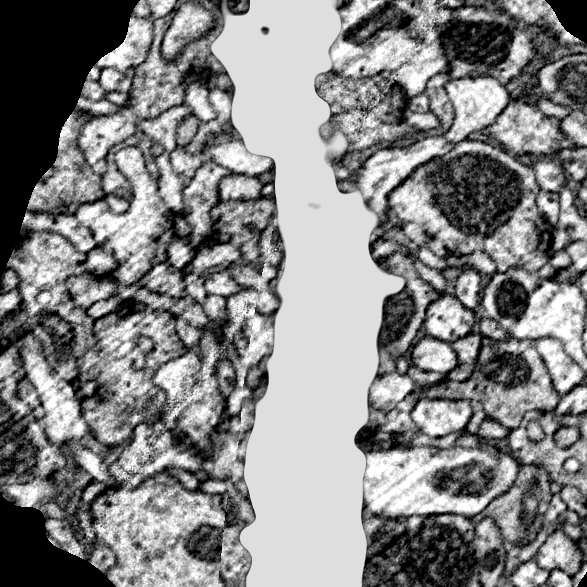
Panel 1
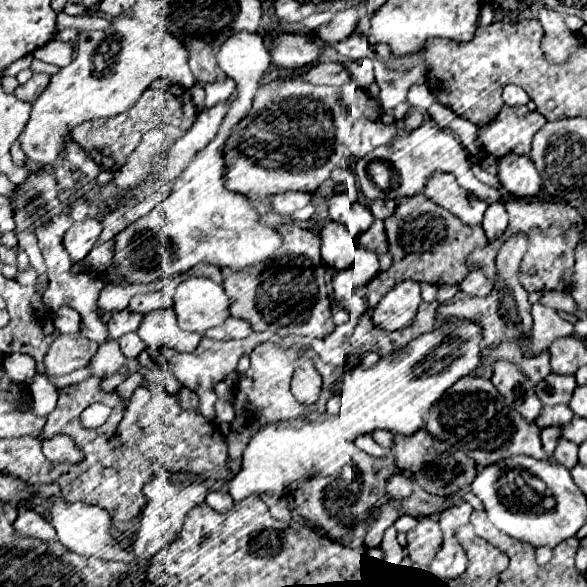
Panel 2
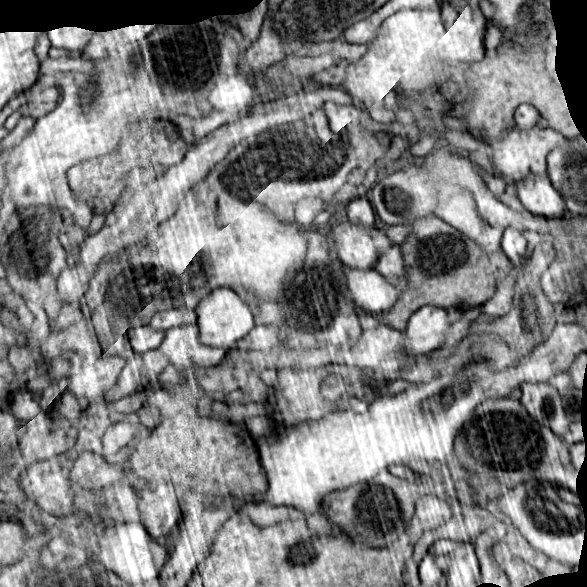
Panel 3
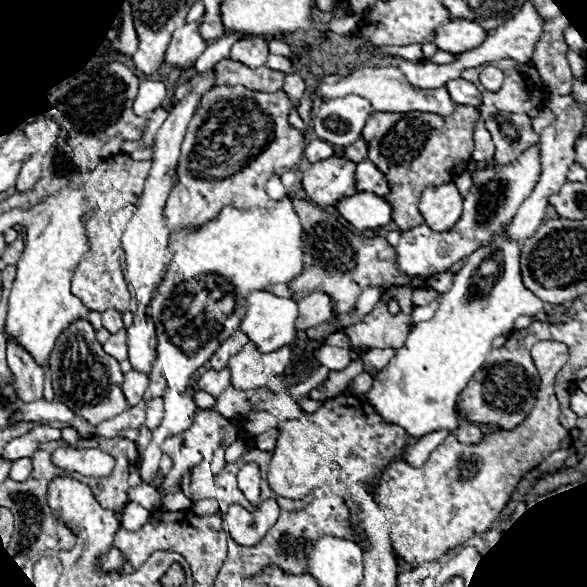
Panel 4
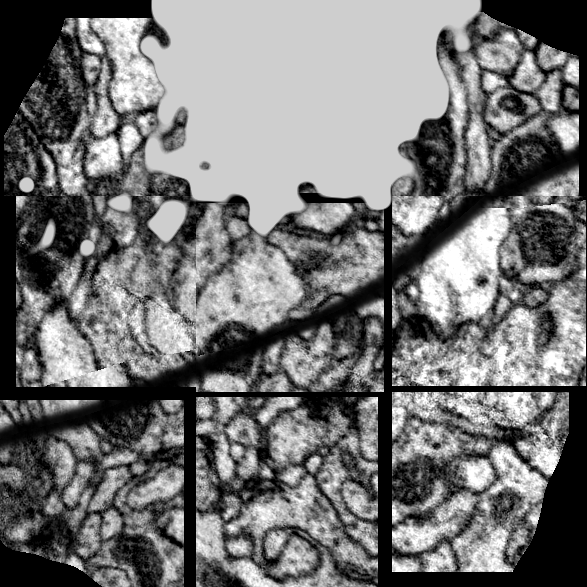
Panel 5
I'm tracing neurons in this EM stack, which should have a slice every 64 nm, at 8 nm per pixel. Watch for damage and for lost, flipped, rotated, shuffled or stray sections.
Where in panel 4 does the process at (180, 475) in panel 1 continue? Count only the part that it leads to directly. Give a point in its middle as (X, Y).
(417, 454)

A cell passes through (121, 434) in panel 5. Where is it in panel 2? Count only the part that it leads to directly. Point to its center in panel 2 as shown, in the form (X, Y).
(36, 206)

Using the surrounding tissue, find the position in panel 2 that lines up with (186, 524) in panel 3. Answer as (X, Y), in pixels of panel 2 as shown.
(151, 510)

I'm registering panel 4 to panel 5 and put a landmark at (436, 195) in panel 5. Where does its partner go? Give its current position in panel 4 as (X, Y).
(470, 240)

